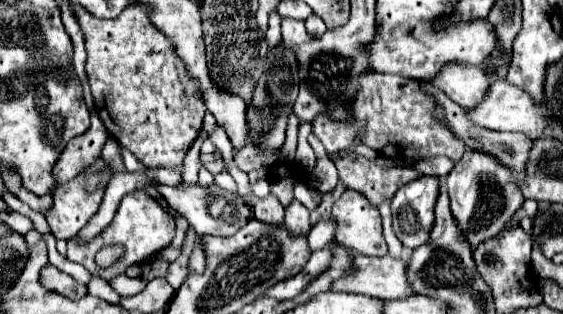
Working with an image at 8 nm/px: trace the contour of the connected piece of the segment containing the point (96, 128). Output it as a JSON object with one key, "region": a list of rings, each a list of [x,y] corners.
{"region":[[[94,112],[90,130],[82,136],[74,138],[66,146],[62,156],[58,158],[58,162],[54,166],[54,180],[58,184],[64,184],[64,182],[76,178],[84,168],[90,166],[90,162],[94,162],[100,156],[106,138],[108,138],[108,132],[106,132],[102,120],[98,118],[98,114]]]}

